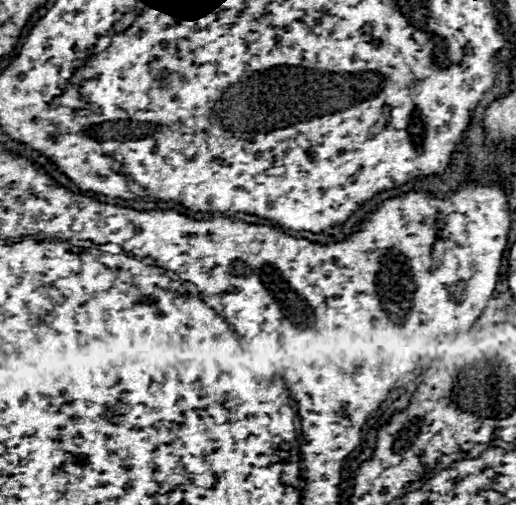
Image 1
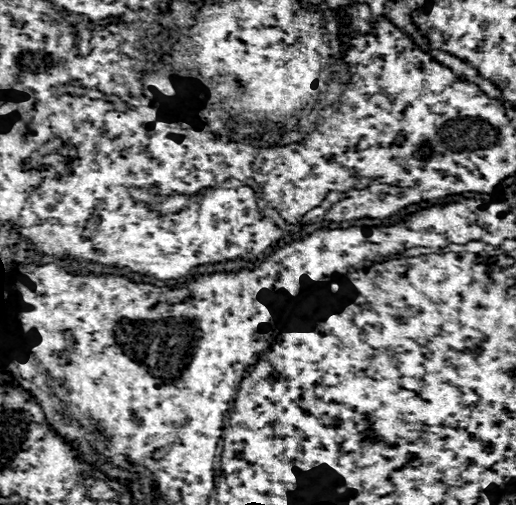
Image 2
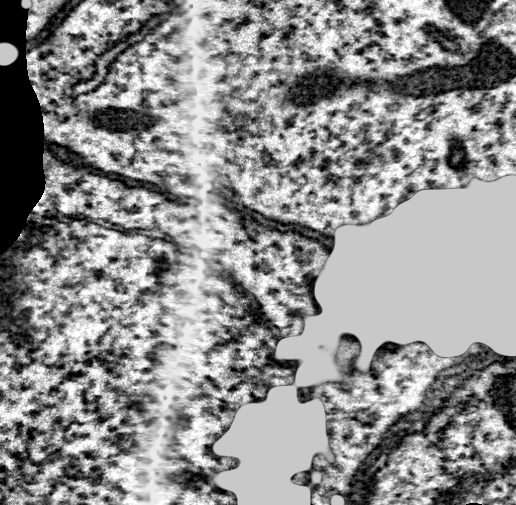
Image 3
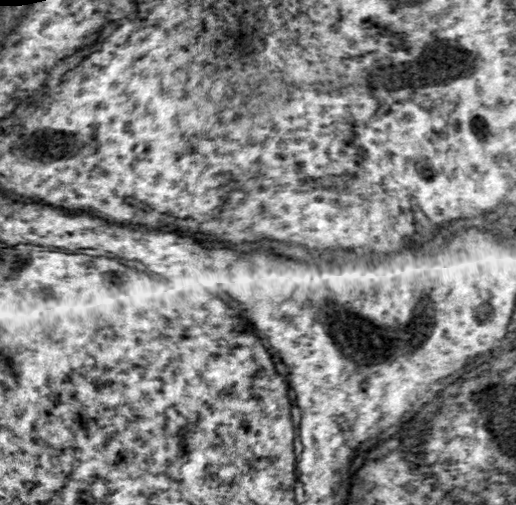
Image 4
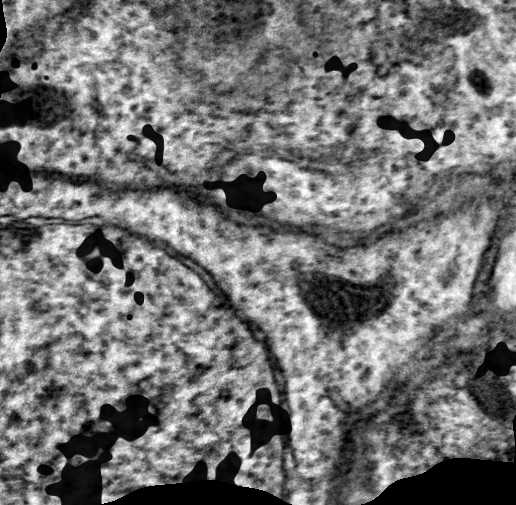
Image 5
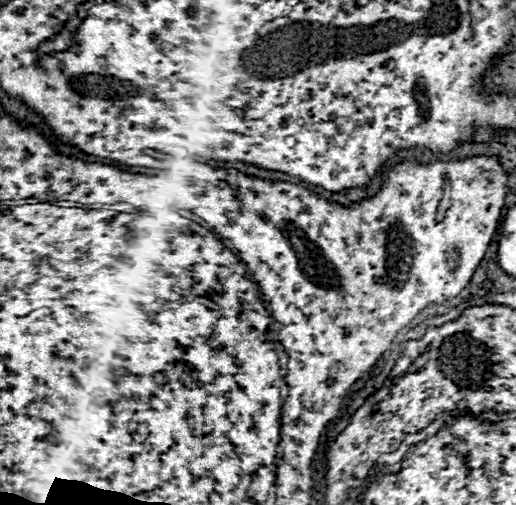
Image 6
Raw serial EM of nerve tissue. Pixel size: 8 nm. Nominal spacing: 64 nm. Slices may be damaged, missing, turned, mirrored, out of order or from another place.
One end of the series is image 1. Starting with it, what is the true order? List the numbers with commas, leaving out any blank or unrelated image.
1, 6, 3, 4, 5, 2

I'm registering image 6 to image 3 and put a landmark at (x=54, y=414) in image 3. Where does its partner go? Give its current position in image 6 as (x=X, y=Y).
(x=32, y=372)

